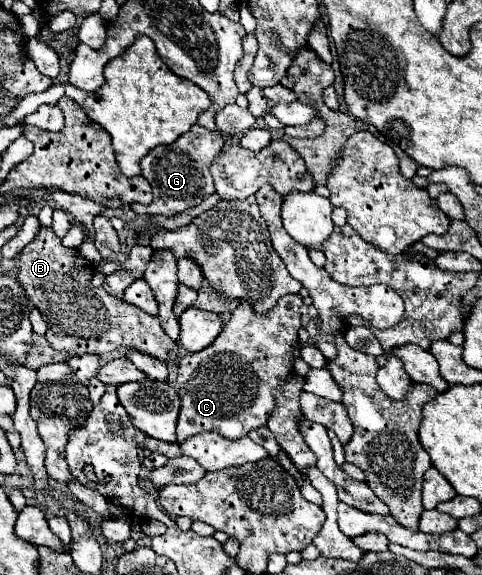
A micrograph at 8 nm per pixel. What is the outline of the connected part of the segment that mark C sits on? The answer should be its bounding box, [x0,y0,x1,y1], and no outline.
[176,293,302,443]

